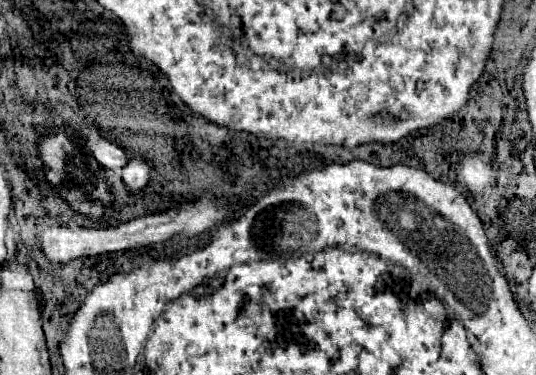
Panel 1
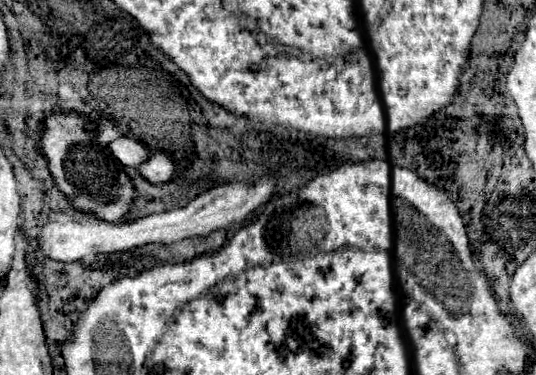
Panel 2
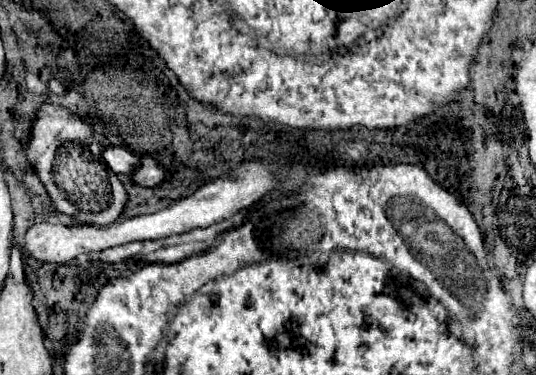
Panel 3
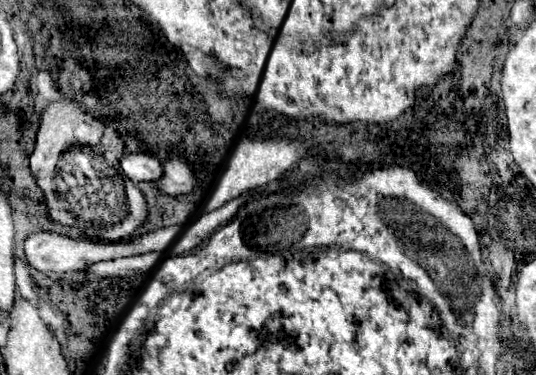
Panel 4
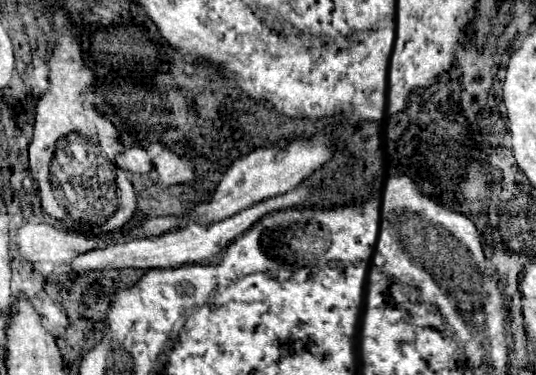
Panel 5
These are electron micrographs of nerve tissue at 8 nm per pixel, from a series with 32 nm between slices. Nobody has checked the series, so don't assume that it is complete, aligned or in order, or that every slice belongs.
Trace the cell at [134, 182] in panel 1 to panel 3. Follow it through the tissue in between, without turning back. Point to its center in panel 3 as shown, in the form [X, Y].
[151, 174]

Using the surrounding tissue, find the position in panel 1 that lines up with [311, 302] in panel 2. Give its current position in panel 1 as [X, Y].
[300, 299]

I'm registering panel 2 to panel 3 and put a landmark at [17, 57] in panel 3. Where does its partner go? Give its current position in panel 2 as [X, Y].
[26, 58]

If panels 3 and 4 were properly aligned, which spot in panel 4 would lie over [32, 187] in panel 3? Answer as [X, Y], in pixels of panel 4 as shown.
[34, 196]

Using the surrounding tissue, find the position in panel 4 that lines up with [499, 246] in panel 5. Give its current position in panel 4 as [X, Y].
[495, 245]

